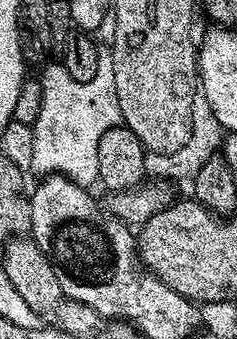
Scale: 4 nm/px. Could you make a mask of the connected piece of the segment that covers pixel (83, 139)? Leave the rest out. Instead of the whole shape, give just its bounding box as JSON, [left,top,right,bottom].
[30,46,122,186]

